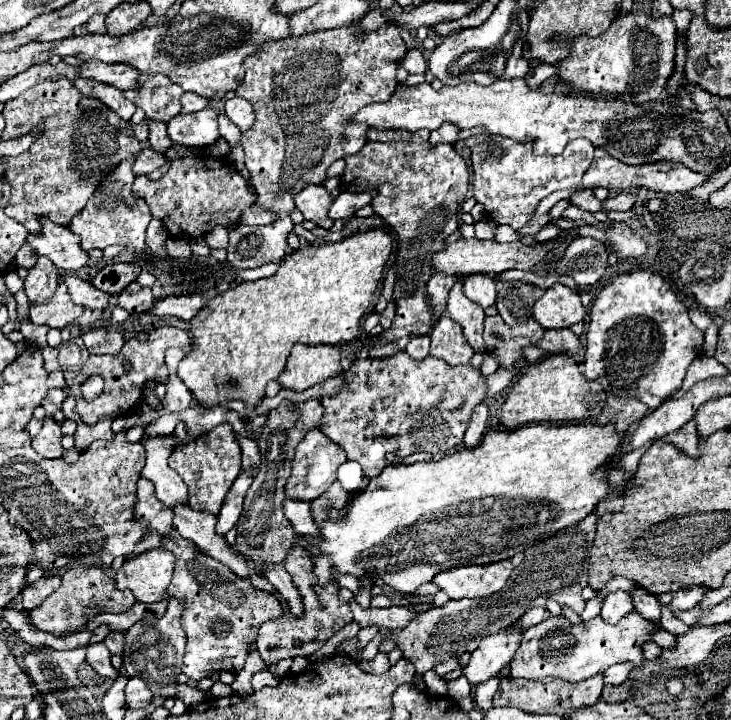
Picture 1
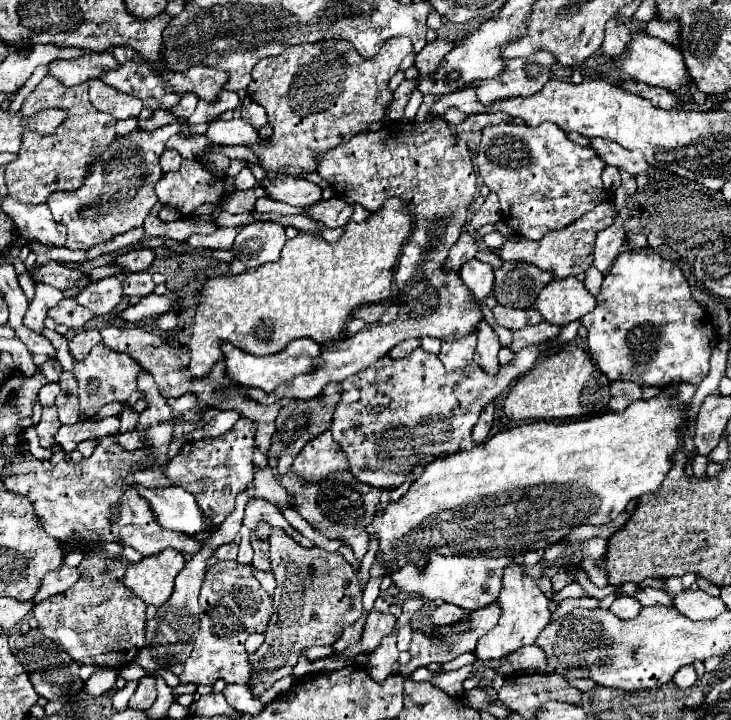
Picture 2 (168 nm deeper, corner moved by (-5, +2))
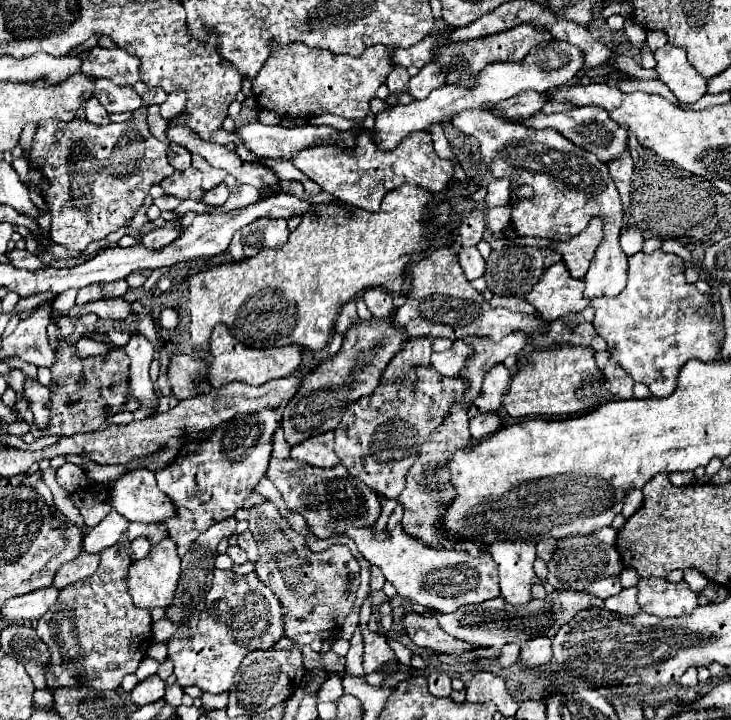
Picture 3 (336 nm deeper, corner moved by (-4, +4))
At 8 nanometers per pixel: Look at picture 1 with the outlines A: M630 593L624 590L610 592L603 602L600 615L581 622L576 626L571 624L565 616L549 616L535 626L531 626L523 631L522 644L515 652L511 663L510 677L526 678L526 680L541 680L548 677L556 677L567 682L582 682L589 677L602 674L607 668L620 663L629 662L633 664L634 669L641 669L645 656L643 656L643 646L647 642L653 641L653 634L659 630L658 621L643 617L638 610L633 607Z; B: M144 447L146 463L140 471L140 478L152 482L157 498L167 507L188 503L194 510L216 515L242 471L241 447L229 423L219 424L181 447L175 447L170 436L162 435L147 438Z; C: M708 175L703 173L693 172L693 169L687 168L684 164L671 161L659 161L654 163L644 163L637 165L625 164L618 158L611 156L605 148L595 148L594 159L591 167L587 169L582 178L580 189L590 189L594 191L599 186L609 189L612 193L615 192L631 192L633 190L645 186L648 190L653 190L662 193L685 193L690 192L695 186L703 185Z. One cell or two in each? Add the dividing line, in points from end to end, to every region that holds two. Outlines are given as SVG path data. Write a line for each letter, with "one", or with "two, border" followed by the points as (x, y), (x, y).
A: two, border (633, 608), (615, 624), (608, 623), (599, 615)
B: two, border (176, 447), (167, 458), (167, 464), (186, 486), (188, 502)
C: one

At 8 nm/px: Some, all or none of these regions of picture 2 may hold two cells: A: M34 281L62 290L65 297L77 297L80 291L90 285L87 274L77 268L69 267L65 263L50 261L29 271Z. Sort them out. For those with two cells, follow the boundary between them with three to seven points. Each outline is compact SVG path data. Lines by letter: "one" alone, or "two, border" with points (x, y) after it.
A: one

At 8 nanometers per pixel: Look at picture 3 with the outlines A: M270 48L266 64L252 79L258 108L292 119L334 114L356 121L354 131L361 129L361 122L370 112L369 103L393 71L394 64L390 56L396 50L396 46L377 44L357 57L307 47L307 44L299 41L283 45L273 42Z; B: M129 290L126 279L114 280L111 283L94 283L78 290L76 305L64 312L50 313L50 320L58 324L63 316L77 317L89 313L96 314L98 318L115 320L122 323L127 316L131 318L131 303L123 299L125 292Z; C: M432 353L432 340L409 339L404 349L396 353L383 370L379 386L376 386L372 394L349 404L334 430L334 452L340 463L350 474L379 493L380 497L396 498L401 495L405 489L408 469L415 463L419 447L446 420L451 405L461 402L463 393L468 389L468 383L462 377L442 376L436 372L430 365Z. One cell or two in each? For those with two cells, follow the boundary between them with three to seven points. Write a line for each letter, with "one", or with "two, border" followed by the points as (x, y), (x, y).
A: one
B: two, border (121, 297), (96, 299), (93, 302), (76, 305)
C: two, border (429, 365), (417, 365), (412, 370), (416, 377), (412, 383), (380, 383)

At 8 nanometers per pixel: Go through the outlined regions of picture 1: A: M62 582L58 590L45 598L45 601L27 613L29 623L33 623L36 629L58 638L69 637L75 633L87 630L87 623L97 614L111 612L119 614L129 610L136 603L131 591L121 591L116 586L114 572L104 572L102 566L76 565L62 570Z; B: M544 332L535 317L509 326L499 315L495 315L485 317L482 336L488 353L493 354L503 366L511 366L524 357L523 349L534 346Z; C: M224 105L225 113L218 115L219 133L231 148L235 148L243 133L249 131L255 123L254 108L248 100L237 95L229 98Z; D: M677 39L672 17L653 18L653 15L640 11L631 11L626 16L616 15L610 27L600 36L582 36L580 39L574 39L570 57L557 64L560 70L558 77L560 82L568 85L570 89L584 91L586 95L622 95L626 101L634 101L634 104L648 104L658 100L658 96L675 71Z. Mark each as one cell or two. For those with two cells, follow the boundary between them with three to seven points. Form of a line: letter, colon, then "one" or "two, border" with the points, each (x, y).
A: one
B: one
C: two, border (224, 114), (233, 123), (242, 133)
D: one

